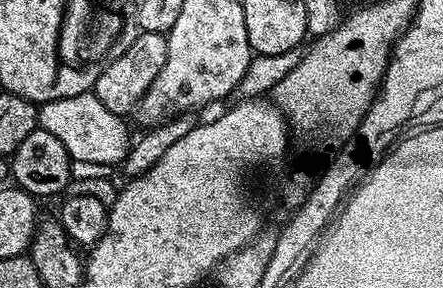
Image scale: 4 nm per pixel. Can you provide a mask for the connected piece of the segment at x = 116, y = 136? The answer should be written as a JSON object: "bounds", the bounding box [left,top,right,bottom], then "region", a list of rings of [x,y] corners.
{"bounds":[37,91,132,166],"region":[[[95,91],[76,94],[71,98],[55,99],[37,109],[37,123],[59,138],[73,160],[96,162],[110,166],[123,163],[131,150],[132,137],[124,124],[125,119],[116,116],[98,101]]]}

